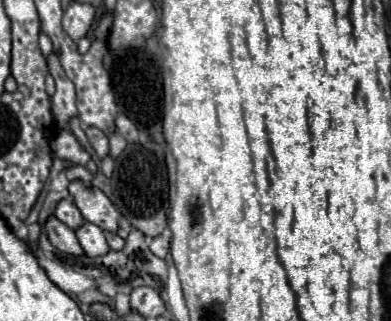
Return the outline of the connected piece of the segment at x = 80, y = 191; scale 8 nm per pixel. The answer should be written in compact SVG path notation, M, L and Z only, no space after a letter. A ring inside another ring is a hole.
M81 181L69 183L69 193L75 197L75 205L83 213L85 221L101 227L103 231L117 233L121 213L109 201L109 197L99 189L89 189Z

